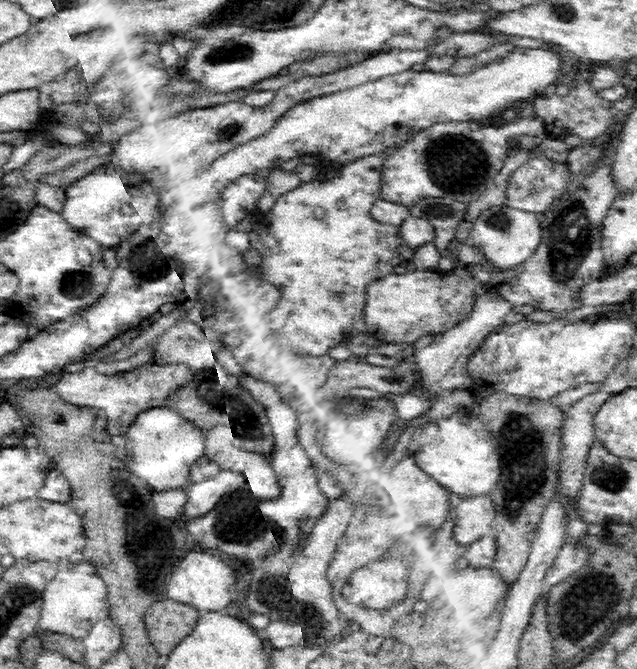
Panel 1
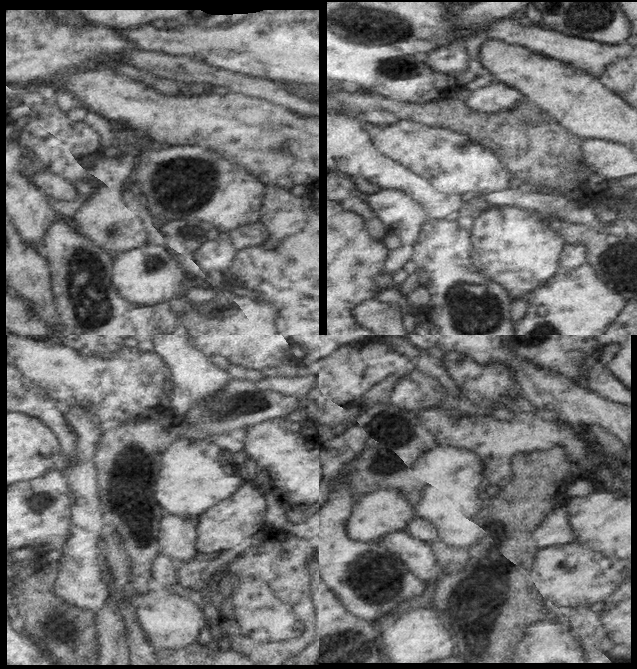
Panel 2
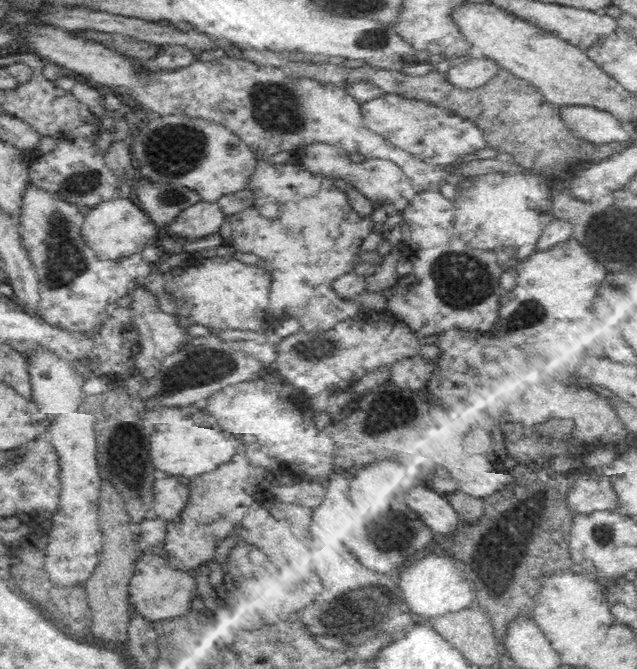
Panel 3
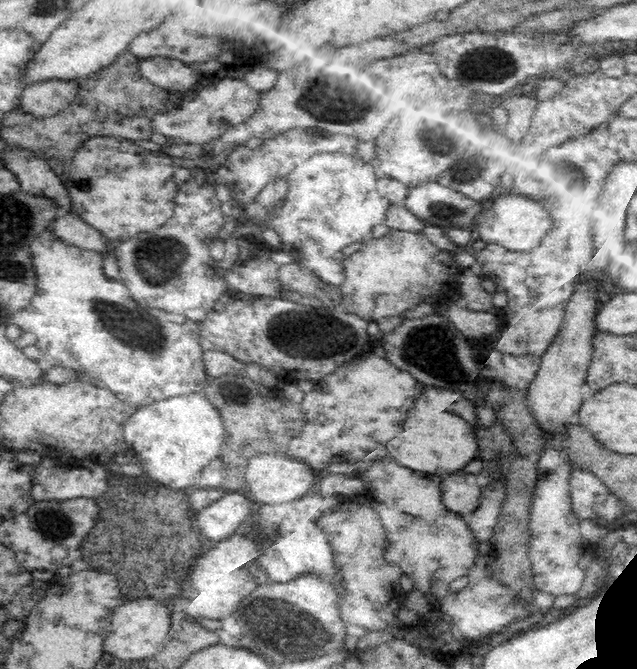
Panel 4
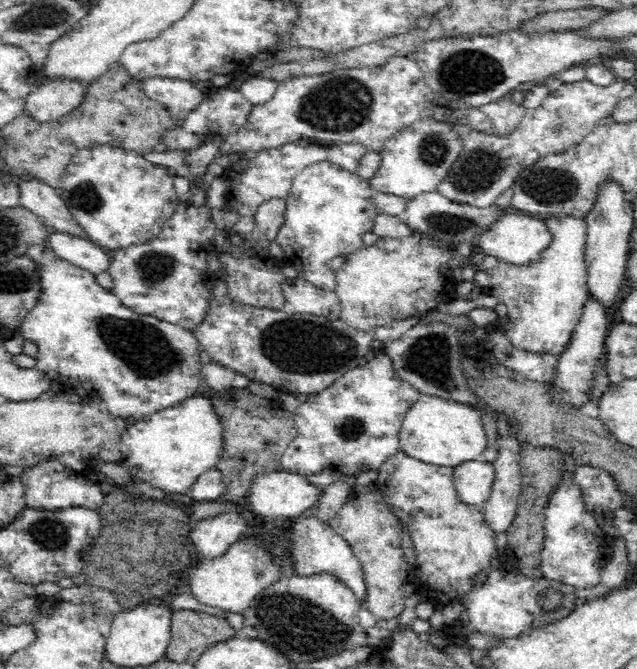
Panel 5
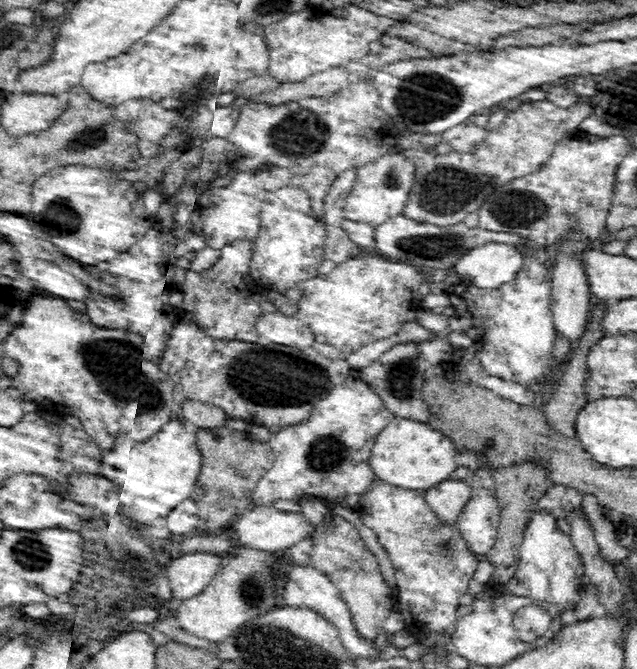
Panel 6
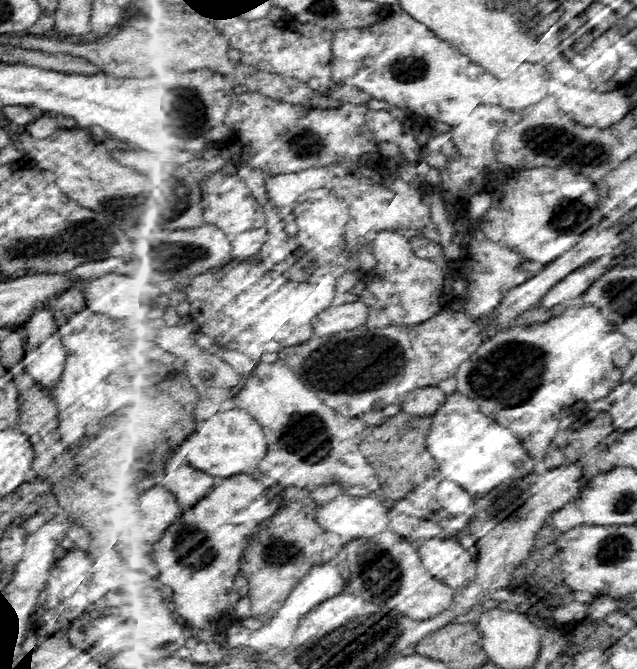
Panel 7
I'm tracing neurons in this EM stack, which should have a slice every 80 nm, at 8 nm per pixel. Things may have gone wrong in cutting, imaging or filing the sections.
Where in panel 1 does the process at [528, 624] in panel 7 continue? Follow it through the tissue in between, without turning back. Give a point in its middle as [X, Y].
[103, 639]

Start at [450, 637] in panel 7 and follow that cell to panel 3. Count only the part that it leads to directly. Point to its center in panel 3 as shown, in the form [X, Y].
[471, 631]

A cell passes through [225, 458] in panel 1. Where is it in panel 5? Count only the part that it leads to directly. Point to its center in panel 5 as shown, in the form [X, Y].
[275, 494]

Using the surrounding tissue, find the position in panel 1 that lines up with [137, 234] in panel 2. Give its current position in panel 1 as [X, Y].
[518, 196]

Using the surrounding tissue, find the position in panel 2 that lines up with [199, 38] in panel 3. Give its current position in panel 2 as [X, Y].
[212, 72]

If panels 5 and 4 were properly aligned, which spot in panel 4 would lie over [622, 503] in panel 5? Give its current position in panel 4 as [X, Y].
[608, 510]

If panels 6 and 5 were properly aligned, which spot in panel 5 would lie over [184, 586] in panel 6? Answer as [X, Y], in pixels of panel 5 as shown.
[206, 552]

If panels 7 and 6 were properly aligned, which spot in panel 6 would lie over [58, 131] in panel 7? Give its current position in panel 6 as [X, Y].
[547, 102]

